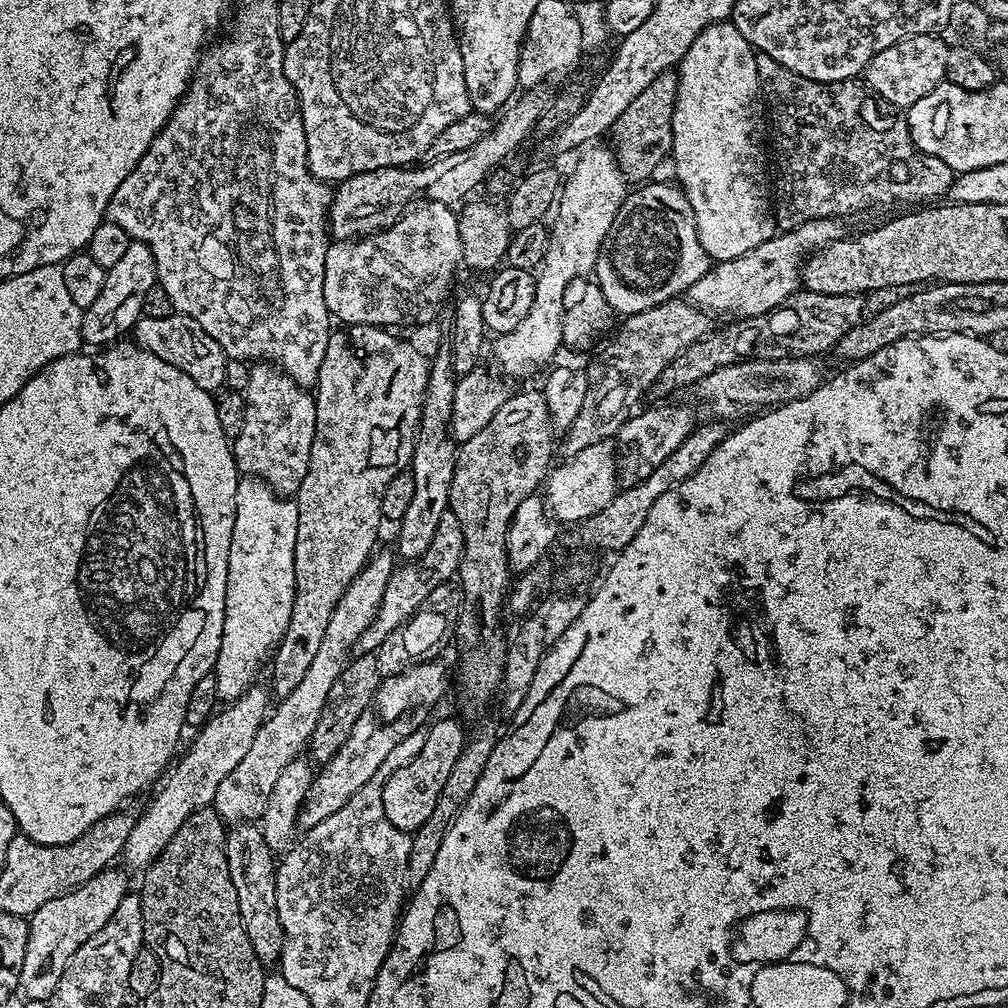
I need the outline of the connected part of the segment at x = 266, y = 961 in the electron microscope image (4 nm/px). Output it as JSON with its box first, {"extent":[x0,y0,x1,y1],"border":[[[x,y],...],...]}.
{"extent":[225,822,284,966],"border":[[[252,822],[233,825],[225,833],[227,866],[230,869],[231,882],[238,895],[238,910],[245,927],[246,936],[254,948],[260,963],[265,966],[275,965],[284,949],[284,931],[278,916],[276,888],[276,860],[259,825]]]}

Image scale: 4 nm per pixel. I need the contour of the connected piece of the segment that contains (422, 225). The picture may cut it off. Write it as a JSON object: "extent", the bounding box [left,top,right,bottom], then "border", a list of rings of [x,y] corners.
{"extent":[324,200,462,326],"border":[[[426,200],[409,207],[399,220],[382,232],[372,232],[368,236],[361,236],[351,242],[332,242],[328,245],[326,262],[324,263],[324,297],[329,313],[341,325],[374,324],[377,326],[396,326],[392,324],[428,324],[444,308],[448,300],[448,291],[452,288],[452,279],[456,276],[456,267],[462,264],[462,234],[458,234],[458,215],[453,205]]]}

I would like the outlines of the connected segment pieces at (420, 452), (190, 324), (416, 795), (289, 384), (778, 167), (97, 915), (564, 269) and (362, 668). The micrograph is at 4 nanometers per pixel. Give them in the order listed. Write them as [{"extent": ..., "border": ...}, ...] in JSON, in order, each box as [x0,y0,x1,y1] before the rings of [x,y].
[{"extent":[395,346,458,562],"border":[[[444,346],[444,348],[438,349],[436,352],[436,357],[433,355],[430,360],[430,367],[428,369],[428,381],[426,382],[426,394],[424,395],[424,402],[422,404],[422,414],[420,415],[420,429],[418,429],[418,431],[416,431],[416,445],[414,446],[414,450],[412,451],[412,463],[410,465],[410,471],[414,474],[414,498],[410,502],[410,507],[407,508],[406,514],[402,514],[402,518],[400,519],[400,521],[398,521],[398,528],[400,528],[400,537],[398,537],[396,540],[396,548],[397,549],[395,548],[395,551],[398,553],[398,556],[399,556],[398,551],[400,551],[400,556],[402,558],[401,561],[404,561],[404,562],[415,562],[415,561],[419,560],[419,558],[422,554],[426,554],[426,550],[428,550],[430,548],[430,542],[434,542],[434,534],[438,534],[438,522],[442,522],[442,514],[444,512],[449,511],[448,499],[450,498],[450,482],[454,478],[454,466],[456,465],[456,453],[458,451],[458,448],[457,448],[457,445],[455,443],[453,443],[453,441],[450,439],[448,423],[450,422],[450,414],[454,410],[454,390],[456,389],[456,382],[457,382],[457,377],[454,375],[453,370],[452,370],[452,350],[451,350],[451,347]]]},{"extent":[134,314,229,394],"border":[[[179,314],[166,318],[141,315],[134,329],[134,340],[147,352],[153,352],[158,358],[162,358],[162,362],[170,362],[170,366],[178,366],[178,370],[190,374],[190,378],[194,378],[194,382],[202,390],[215,394],[225,387],[229,357],[225,356],[222,346],[218,346],[218,342],[210,338],[210,334],[206,334],[206,330],[198,326],[198,322],[194,322],[194,318]]]},{"extent":[382,719,466,834],"border":[[[459,719],[434,720],[424,732],[422,750],[418,750],[418,754],[414,754],[414,758],[406,762],[402,770],[394,770],[382,790],[382,810],[386,810],[386,818],[390,818],[398,830],[409,834],[416,832],[418,826],[430,818],[438,803],[438,794],[442,794],[442,786],[450,775],[450,769],[454,762],[458,762],[458,754],[462,754],[464,749],[466,731],[464,732],[465,725]]]},{"extent":[231,362,316,494],"border":[[[256,362],[249,367],[248,385],[242,389],[246,406],[246,422],[242,422],[242,434],[231,441],[237,469],[243,475],[257,476],[281,494],[294,494],[302,486],[310,466],[310,450],[316,429],[316,401],[307,387],[294,382],[285,372],[271,362]]]},{"extent":[756,54,954,229],"border":[[[760,54],[756,60],[758,78],[767,82],[767,99],[776,103],[776,109],[770,112],[770,124],[773,129],[776,127],[774,211],[777,229],[796,228],[808,220],[845,218],[871,204],[888,204],[891,200],[932,202],[940,198],[935,196],[943,192],[945,195],[951,189],[954,173],[940,160],[932,160],[923,175],[912,175],[904,182],[891,177],[889,157],[905,160],[913,155],[909,124],[904,118],[878,122],[875,129],[864,124],[871,101],[859,96],[861,91],[855,86],[855,80],[823,84],[786,70],[786,66],[769,56]]]},{"extent":[18,866,129,1001],"border":[[[109,866],[85,884],[70,889],[58,898],[50,898],[50,902],[42,902],[42,906],[38,906],[38,910],[28,920],[26,954],[18,973],[19,991],[24,991],[32,1000],[47,1001],[58,986],[68,959],[75,954],[78,946],[94,938],[94,934],[98,934],[98,930],[102,930],[102,926],[106,926],[106,922],[114,918],[118,902],[122,902],[122,898],[129,895],[129,873],[124,872],[119,872],[116,866]]]},{"extent":[495,146,630,376],"border":[[[588,146],[579,153],[576,165],[572,173],[567,173],[562,184],[562,191],[558,196],[558,203],[554,208],[556,221],[550,224],[550,235],[548,238],[548,253],[544,255],[544,263],[536,276],[536,293],[534,294],[534,306],[530,306],[530,314],[518,322],[518,326],[509,332],[501,332],[495,337],[496,360],[504,372],[512,376],[524,376],[535,368],[540,368],[556,351],[562,348],[562,326],[564,325],[564,291],[568,283],[575,276],[584,276],[596,267],[596,259],[600,253],[600,243],[606,238],[610,226],[614,224],[614,218],[622,206],[622,202],[630,191],[629,181],[622,174],[622,170],[616,161],[616,153],[611,147],[596,148],[600,146]]]},{"extent":[310,654,382,762],"border":[[[360,654],[357,657],[357,660],[356,657],[349,659],[338,674],[338,678],[334,678],[334,686],[330,686],[330,694],[326,694],[326,706],[322,706],[310,741],[313,761],[327,762],[334,754],[338,754],[342,742],[346,742],[346,738],[350,738],[350,734],[354,730],[354,722],[358,722],[362,710],[366,710],[372,705],[372,699],[380,689],[382,673],[375,655]]]}]

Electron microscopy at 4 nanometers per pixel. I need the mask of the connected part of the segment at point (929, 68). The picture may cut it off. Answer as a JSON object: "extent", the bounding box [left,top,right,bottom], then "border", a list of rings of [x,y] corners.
{"extent":[862,35,949,109],"border":[[[943,35],[915,36],[894,42],[894,46],[886,46],[864,69],[862,76],[867,85],[871,87],[887,103],[892,103],[894,108],[908,109],[918,102],[918,98],[926,98],[930,90],[945,83],[946,54],[949,41],[944,41]]]}

